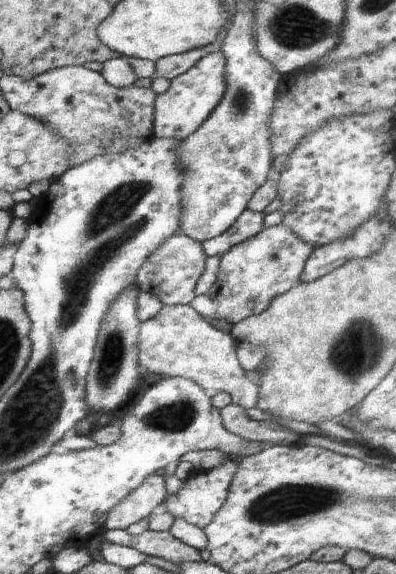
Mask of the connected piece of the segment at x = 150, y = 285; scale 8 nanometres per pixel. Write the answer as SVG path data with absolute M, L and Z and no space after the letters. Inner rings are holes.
M183 233L175 234L168 238L137 271L135 286L141 292L155 294L163 305L190 305L196 296L194 288L204 273L207 259L202 243Z

